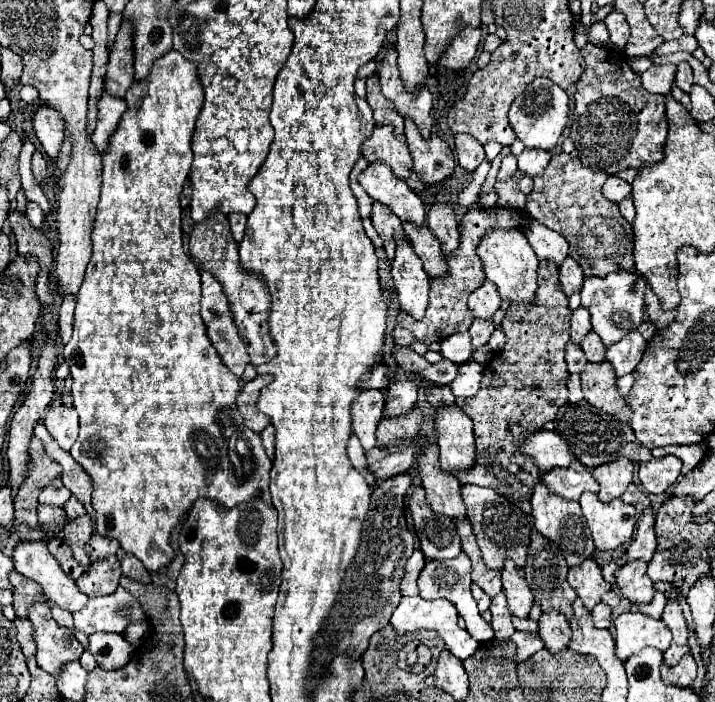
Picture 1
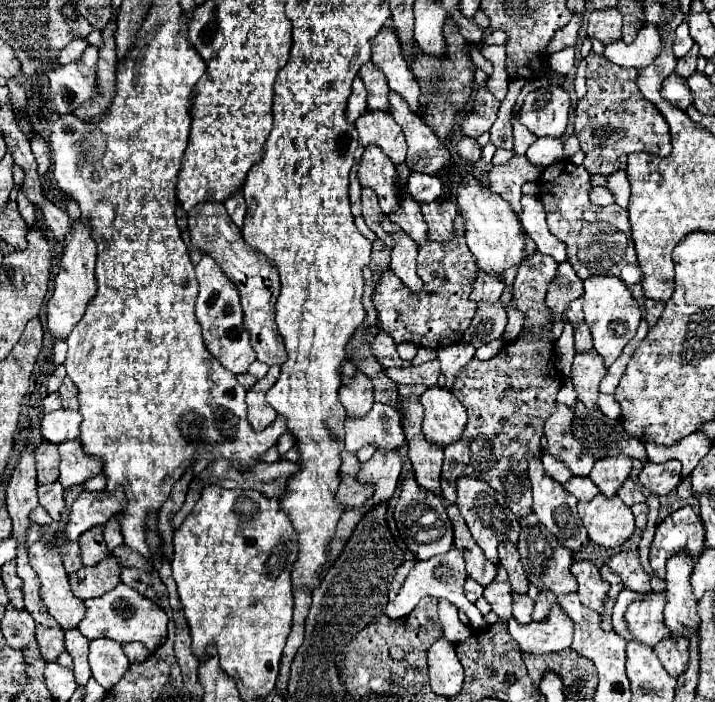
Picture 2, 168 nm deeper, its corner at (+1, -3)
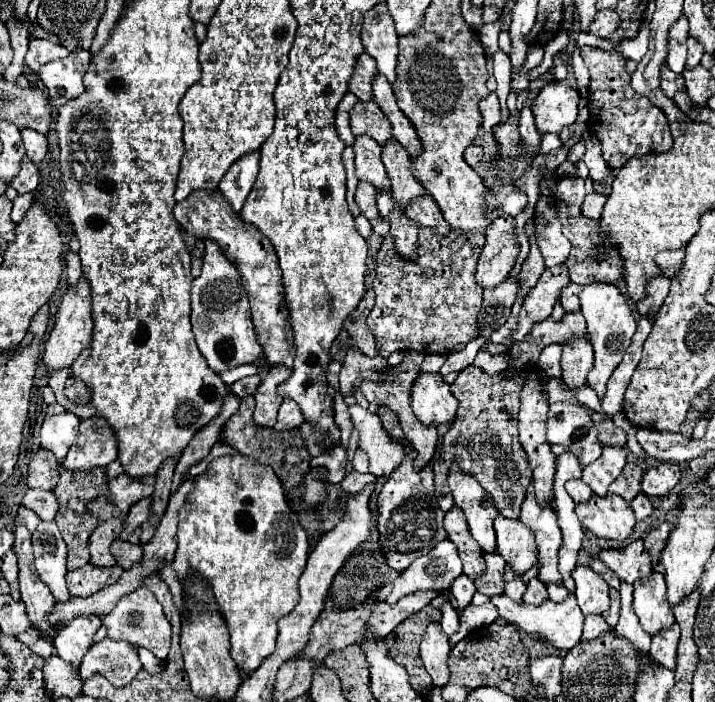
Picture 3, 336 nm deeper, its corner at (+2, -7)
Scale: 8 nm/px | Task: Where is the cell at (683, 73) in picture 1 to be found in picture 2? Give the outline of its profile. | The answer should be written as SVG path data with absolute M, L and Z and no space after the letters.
M695 43L695 45L691 47L691 51L689 51L685 57L681 57L681 59L677 61L675 73L679 73L681 77L687 79L687 77L697 69L697 57L699 57L699 45Z

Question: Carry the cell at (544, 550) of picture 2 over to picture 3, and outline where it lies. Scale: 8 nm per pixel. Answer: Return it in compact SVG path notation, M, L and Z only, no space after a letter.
M530 485L530 491L526 493L526 499L522 503L522 513L520 521L532 529L534 539L536 539L536 549L538 549L538 579L548 585L548 583L560 583L562 577L558 573L558 551L562 547L562 531L556 521L556 513L548 507L542 509L538 507L534 499L534 489Z

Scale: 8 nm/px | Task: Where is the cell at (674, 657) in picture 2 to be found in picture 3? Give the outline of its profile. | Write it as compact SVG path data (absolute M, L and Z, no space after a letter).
M674 623L670 629L660 631L658 635L652 637L652 647L650 647L650 657L658 663L662 663L666 669L674 671L676 669L676 649L680 641L680 627Z

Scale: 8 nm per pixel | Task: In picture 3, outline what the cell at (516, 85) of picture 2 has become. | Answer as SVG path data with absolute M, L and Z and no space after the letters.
M560 29L560 31L558 31L558 35L556 35L554 39L550 39L550 41L544 45L544 59L542 59L542 63L540 63L536 69L530 69L530 71L528 71L528 79L530 79L530 81L534 81L536 77L544 75L544 73L552 67L554 55L556 55L558 51L566 49L566 45L568 45L568 35L566 35L566 31L564 29Z

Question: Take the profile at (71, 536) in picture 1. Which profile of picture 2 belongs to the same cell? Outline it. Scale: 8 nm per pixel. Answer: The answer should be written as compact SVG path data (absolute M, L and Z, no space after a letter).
M101 525L85 531L79 537L79 545L81 545L83 565L97 565L103 561L103 557L107 559L111 555L111 551L107 549L107 545L103 541L103 527Z

